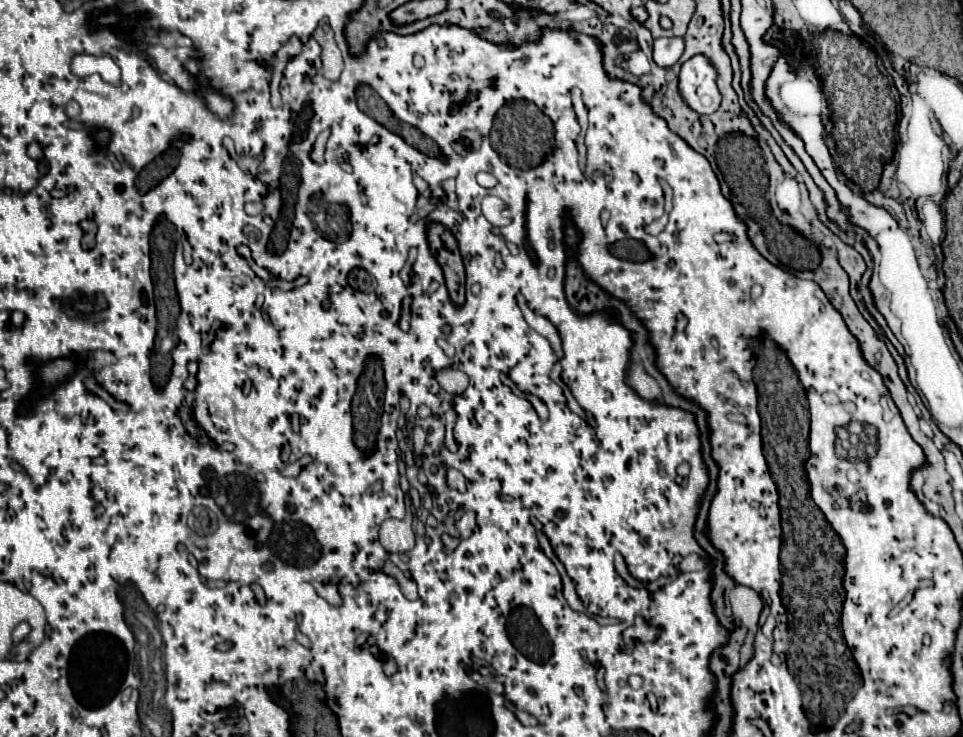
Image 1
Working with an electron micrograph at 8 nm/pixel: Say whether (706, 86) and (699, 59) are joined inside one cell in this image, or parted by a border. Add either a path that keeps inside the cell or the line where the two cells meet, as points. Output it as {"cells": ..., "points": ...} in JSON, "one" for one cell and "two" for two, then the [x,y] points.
{"cells":"one","points":[[710,76]]}

